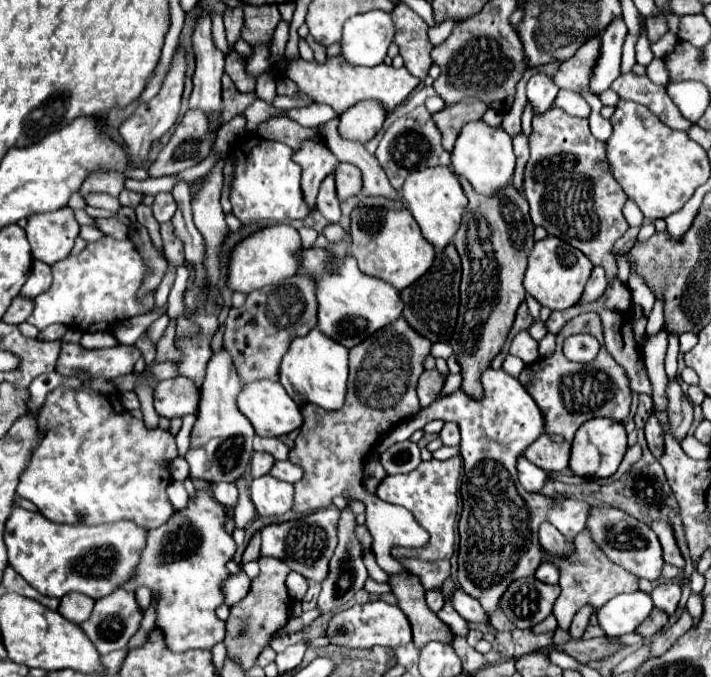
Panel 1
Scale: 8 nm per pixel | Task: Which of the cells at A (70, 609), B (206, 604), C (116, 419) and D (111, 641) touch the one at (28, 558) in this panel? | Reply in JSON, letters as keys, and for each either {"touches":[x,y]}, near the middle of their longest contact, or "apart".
{"A":{"touches":[77,592]},"B":{"touches":[138,561]},"C":{"touches":[92,524]},"D":{"touches":[107,594]}}

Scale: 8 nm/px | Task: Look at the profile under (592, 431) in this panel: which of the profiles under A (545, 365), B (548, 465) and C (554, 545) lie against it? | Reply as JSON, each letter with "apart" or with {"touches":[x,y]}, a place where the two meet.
{"A":{"touches":[595,418]},"B":{"touches":[569,454]},"C":"apart"}

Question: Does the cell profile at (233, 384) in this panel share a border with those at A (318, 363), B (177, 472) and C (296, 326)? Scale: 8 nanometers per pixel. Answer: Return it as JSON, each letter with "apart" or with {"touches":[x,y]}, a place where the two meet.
{"A":"apart","B":{"touches":[188,465]},"C":{"touches":[233,364]}}

